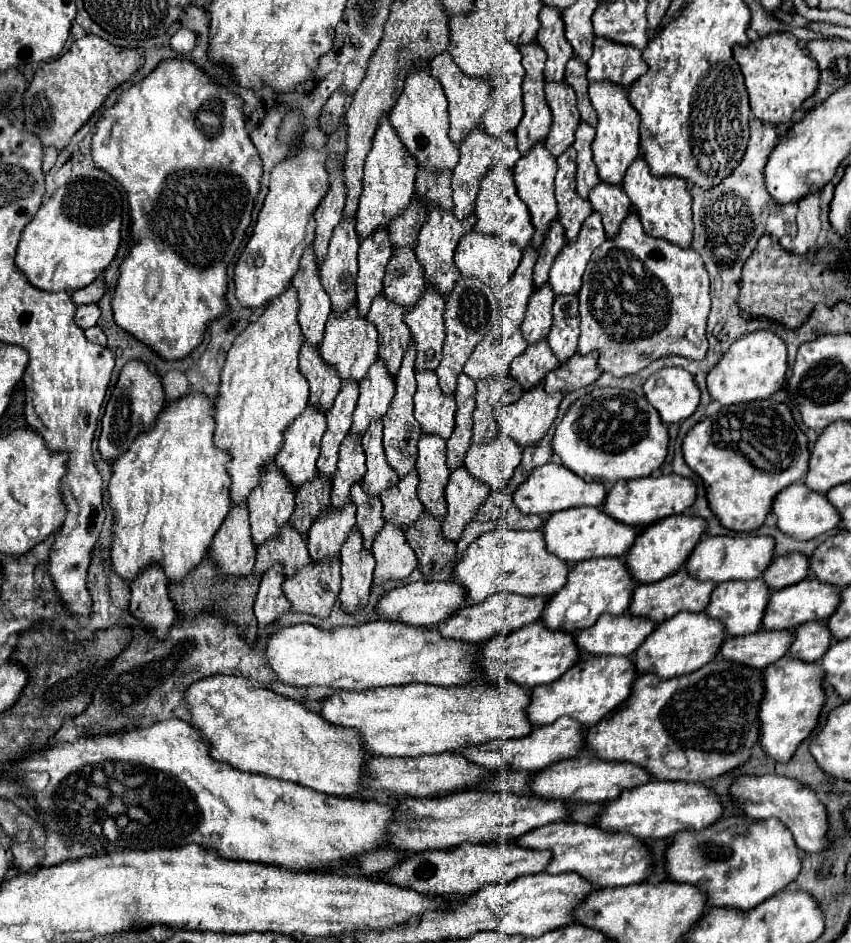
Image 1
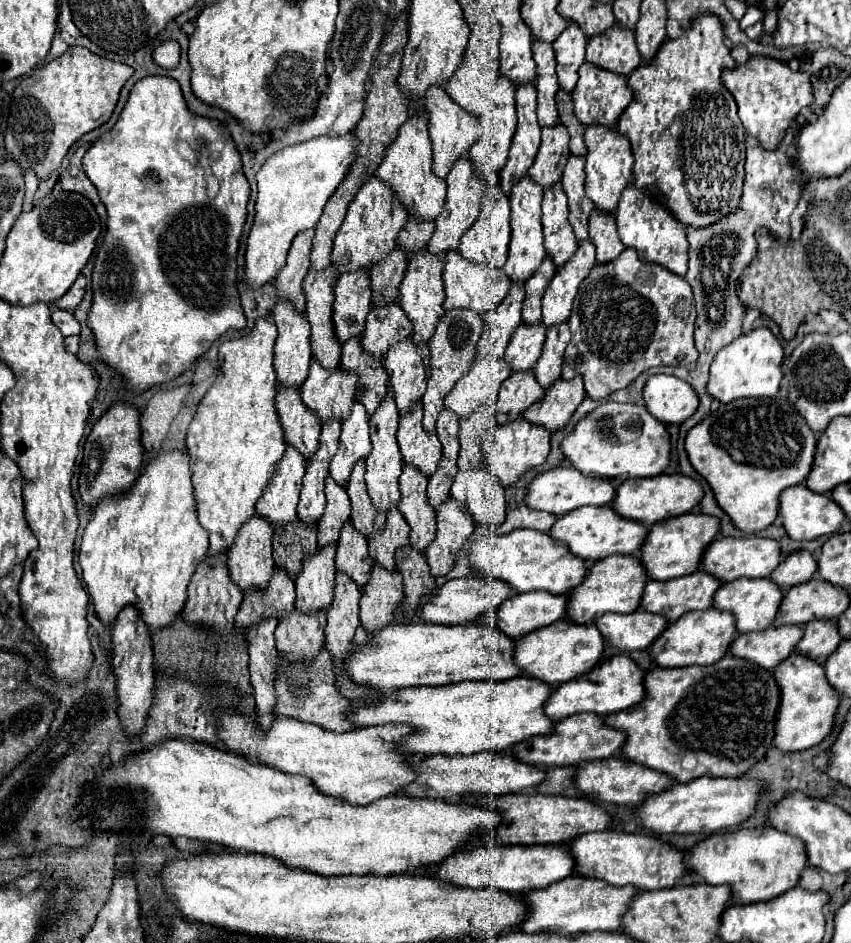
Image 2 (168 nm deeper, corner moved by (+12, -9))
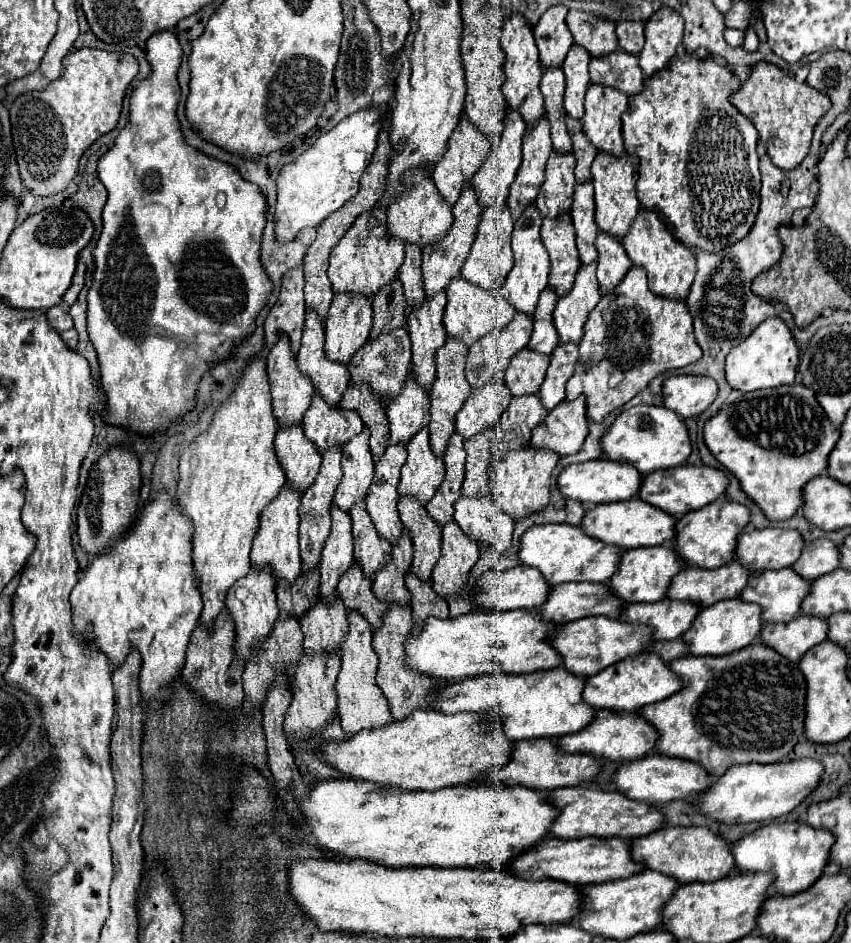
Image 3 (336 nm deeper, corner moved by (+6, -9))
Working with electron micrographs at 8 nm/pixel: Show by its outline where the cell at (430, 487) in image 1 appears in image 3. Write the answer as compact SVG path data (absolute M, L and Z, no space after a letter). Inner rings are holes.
M402 496L398 502L398 512L404 528L412 534L412 572L420 580L428 580L434 564L440 558L442 526L430 518L426 506L422 506L416 496Z

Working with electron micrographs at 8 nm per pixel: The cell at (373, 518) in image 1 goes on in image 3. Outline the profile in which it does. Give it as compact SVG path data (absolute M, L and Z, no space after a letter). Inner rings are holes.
M354 562L348 572L340 576L338 592L348 610L358 610L372 624L372 628L380 626L380 618L386 612L386 602L378 600L372 592L372 580L364 574L362 566Z

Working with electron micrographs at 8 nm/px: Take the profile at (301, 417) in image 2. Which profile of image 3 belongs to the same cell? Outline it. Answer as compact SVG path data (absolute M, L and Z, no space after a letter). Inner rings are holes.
M302 426L298 428L282 428L282 432L276 434L274 440L278 460L284 468L286 480L298 488L306 490L312 482L314 476L318 474L320 468L320 452L306 440L306 434L302 432Z

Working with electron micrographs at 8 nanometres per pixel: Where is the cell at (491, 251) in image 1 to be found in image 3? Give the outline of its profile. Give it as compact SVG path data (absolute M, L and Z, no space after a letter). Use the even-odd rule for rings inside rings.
M456 276L456 280L448 284L446 294L448 294L448 304L444 310L444 328L448 336L462 338L468 346L474 344L486 332L504 328L514 316L514 306L508 300L504 300L502 294L494 294L494 290L478 288L468 280L464 280L462 276Z

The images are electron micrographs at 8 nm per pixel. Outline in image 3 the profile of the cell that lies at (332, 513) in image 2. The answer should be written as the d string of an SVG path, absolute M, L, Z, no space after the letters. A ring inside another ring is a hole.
M332 506L332 532L324 542L320 560L320 596L322 600L332 600L336 594L336 584L340 574L350 568L354 560L352 548L352 518L348 512Z

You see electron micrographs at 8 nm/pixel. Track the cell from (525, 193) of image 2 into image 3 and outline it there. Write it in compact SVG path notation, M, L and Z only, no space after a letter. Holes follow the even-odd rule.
M534 204L526 208L526 212L514 222L514 232L512 232L512 252L514 252L514 268L510 270L504 286L502 286L502 296L514 304L518 312L534 314L534 308L538 304L540 292L548 286L548 272L550 272L550 260L546 256L546 248L538 236L540 232L540 216Z

